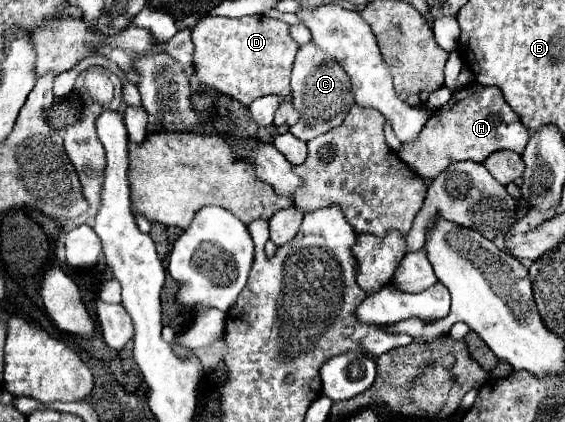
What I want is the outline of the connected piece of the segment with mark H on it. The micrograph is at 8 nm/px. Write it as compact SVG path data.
M471 82L459 94L453 94L447 106L435 110L419 138L411 144L403 144L397 156L421 178L437 178L449 164L461 160L485 162L485 158L497 150L513 150L521 154L529 142L529 130L521 124L519 116L505 102L503 94L495 86L481 86Z

